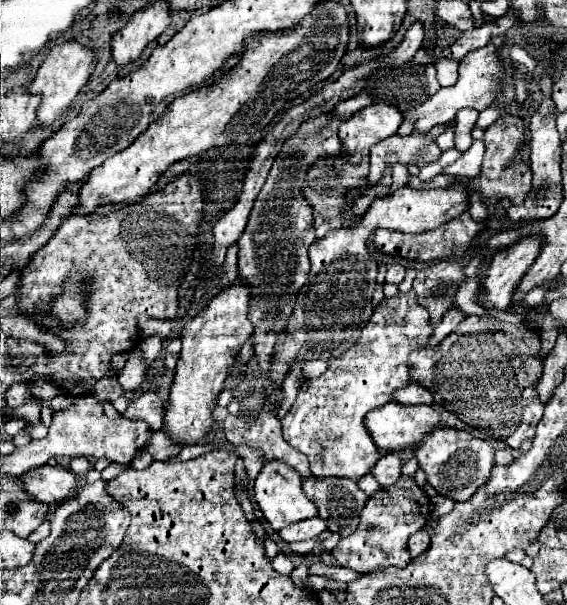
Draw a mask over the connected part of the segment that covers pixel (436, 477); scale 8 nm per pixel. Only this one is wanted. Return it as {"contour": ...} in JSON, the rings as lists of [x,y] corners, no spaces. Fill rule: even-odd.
{"contour":[[[434,428],[432,434],[416,448],[416,458],[420,468],[426,472],[428,482],[438,490],[438,494],[452,500],[468,500],[478,488],[482,488],[494,468],[496,448],[490,440],[472,436],[466,430],[456,428]]]}

